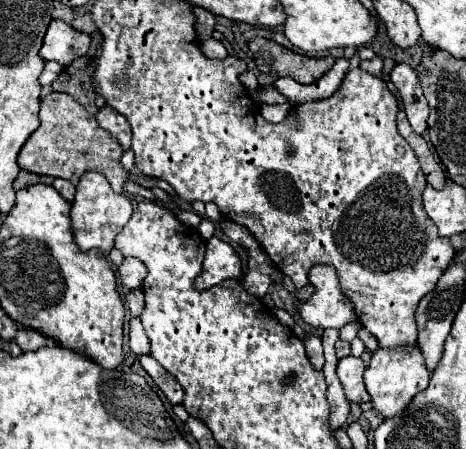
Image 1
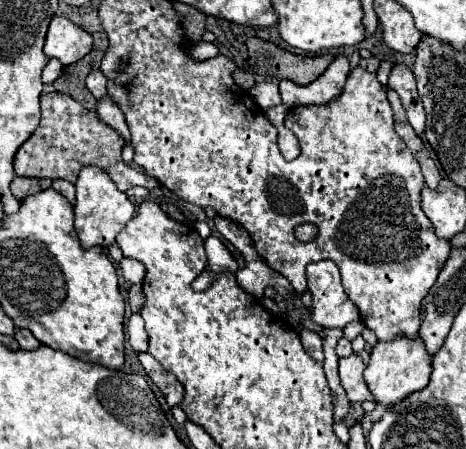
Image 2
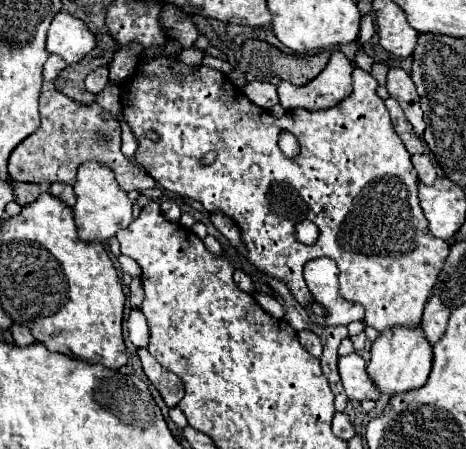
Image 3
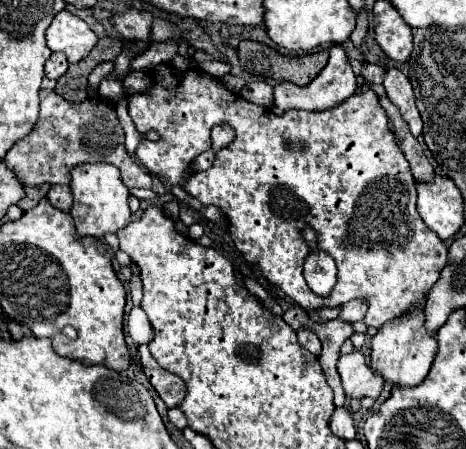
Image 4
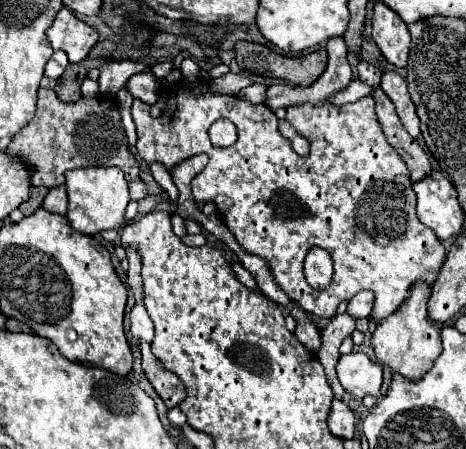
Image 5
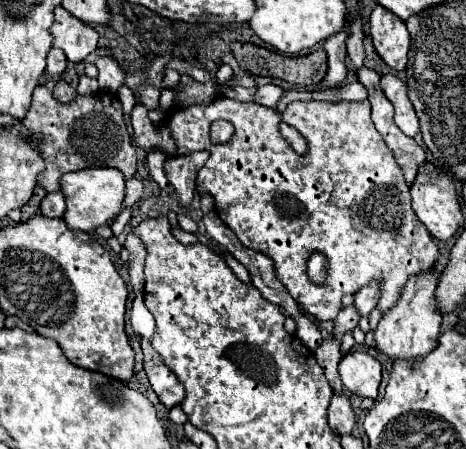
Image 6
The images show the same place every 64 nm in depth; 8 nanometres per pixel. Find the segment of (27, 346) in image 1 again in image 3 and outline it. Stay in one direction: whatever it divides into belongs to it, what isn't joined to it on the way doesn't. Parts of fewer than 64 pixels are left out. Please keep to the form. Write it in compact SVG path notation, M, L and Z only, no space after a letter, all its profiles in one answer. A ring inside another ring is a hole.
M14 324L14 326L10 328L10 332L12 332L14 342L16 342L18 346L30 346L30 344L34 344L34 336L30 334L30 330L26 326Z

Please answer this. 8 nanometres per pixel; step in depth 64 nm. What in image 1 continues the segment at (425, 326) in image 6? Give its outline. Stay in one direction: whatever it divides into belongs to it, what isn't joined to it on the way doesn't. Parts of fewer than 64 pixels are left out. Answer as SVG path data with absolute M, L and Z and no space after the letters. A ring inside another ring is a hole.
M418 346L404 348L404 350L402 348L378 348L372 354L372 360L364 372L366 390L372 396L374 410L378 410L384 418L390 418L402 412L412 402L412 398L428 386L428 380L430 380L430 372L424 364L424 356Z

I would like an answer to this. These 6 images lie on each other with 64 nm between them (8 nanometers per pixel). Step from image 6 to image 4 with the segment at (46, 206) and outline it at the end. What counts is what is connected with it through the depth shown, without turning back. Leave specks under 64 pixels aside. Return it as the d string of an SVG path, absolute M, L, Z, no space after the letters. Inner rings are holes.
M56 184L56 186L52 186L50 188L50 192L48 192L48 202L54 206L54 208L58 208L58 210L62 210L62 212L68 212L70 210L70 206L72 206L72 194L70 194L70 186L62 186L62 184Z

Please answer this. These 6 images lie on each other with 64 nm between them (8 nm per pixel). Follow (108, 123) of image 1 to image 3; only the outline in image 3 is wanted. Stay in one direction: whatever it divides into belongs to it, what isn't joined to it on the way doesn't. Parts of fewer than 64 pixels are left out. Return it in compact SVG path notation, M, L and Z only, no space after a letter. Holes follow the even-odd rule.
M108 82L106 88L96 96L96 102L106 108L108 112L112 112L116 118L122 112L122 104L120 104L120 88L116 82Z

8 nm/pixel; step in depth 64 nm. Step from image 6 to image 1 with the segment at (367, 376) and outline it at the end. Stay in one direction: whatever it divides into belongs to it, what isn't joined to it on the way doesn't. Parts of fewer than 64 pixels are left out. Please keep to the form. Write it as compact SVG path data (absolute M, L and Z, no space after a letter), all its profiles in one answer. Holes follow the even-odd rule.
M346 356L338 362L338 378L346 390L346 398L350 402L368 402L370 394L366 392L362 374L364 374L366 364L362 358L356 356Z

